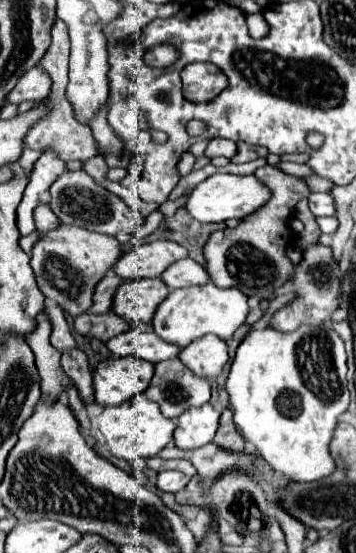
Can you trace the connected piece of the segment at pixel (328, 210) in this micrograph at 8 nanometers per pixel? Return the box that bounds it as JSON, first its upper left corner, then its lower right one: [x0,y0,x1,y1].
[308,194,336,216]

